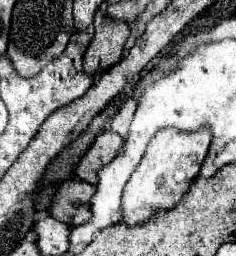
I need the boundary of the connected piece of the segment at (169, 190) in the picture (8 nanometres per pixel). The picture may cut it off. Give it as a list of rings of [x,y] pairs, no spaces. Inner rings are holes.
[[[161,129],[149,143],[143,161],[139,163],[137,171],[125,185],[123,199],[121,199],[121,221],[127,227],[137,227],[161,211],[173,209],[189,191],[189,183],[197,179],[201,163],[207,155],[209,147],[209,131],[203,129],[199,133],[181,133],[175,129]]]

